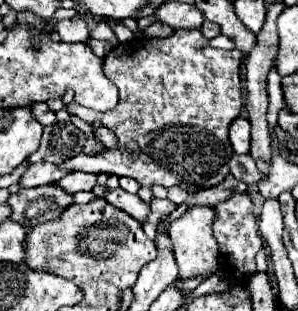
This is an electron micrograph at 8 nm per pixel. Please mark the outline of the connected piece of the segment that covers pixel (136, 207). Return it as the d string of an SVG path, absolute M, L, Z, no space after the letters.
M116 188L116 190L106 190L104 198L112 206L116 206L116 208L128 212L130 216L134 216L138 222L144 222L146 216L148 216L148 204L138 194L130 194L122 188Z

